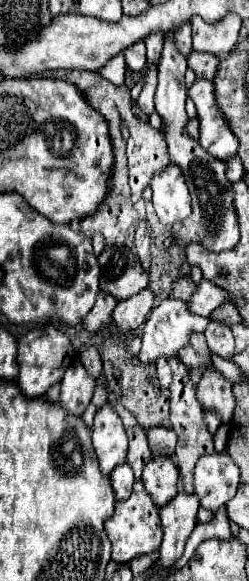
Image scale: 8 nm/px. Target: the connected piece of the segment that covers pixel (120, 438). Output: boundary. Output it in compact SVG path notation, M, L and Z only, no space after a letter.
M104 405L94 417L92 445L100 463L100 471L104 475L112 473L114 467L122 465L126 459L128 437L126 437L120 417L110 405Z

